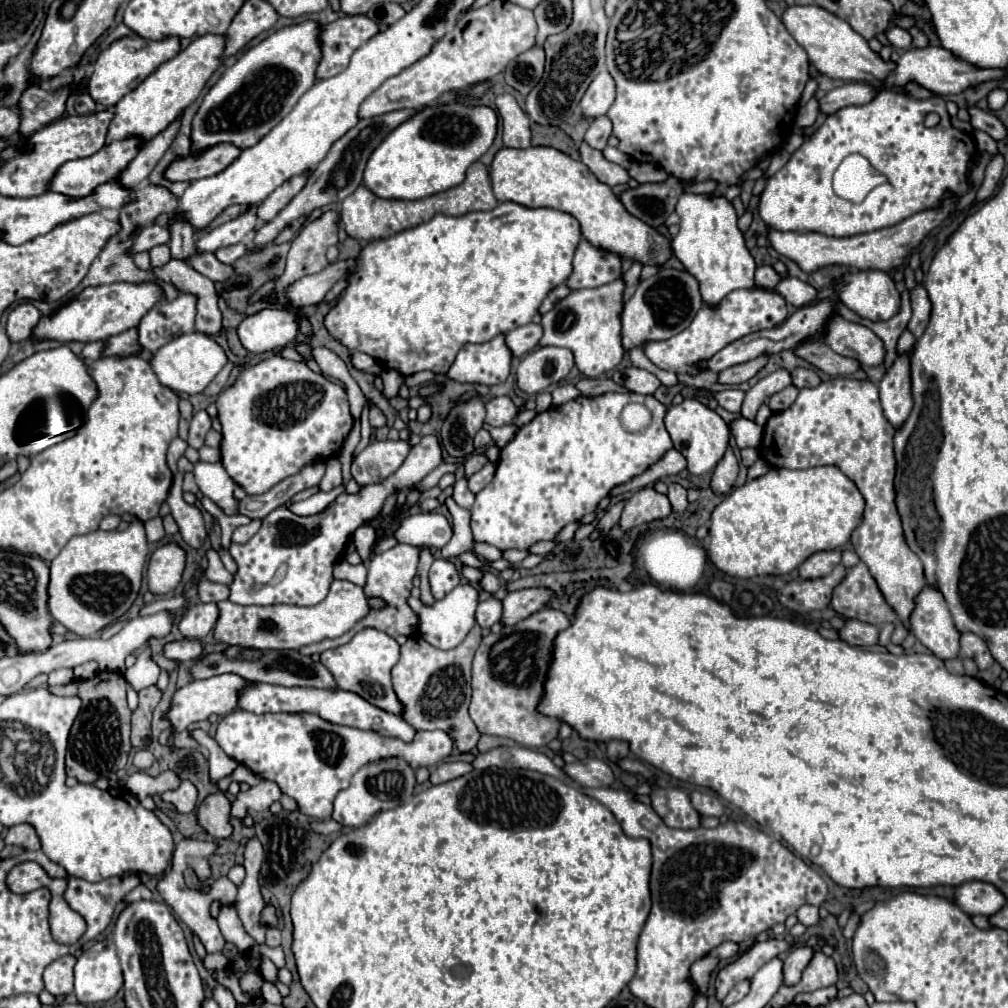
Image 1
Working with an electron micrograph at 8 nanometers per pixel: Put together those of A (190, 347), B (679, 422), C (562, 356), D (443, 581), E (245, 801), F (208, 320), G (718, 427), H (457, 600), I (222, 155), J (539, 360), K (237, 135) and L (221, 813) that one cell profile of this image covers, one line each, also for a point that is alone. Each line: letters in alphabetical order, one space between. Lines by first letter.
A
B G
C J
D
E
F
H
I
K
L

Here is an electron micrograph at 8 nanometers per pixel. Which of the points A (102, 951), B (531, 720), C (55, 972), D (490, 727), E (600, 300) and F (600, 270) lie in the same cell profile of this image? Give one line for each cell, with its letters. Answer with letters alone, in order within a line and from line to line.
A
B D
C
E
F

